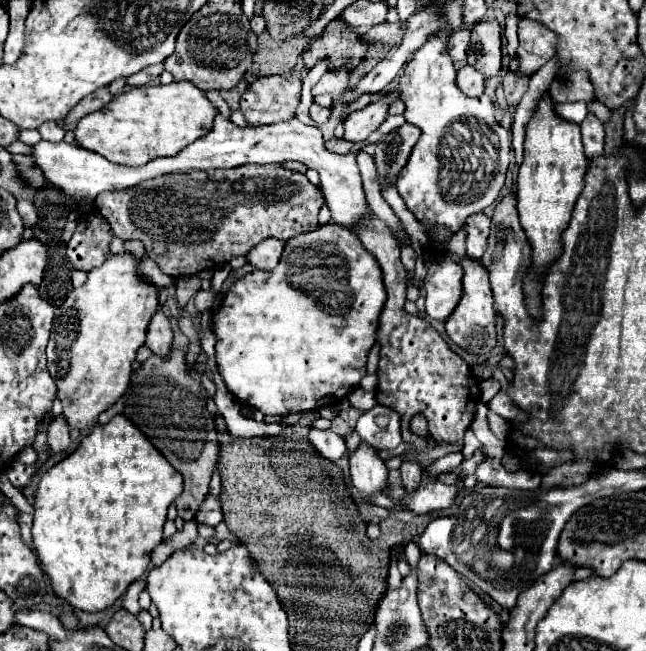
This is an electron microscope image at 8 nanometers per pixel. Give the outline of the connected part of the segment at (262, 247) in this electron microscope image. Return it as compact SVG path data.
M264 239L246 257L248 257L248 263L252 263L254 267L270 271L270 269L274 269L278 265L278 259L280 259L282 251L284 251L284 241Z

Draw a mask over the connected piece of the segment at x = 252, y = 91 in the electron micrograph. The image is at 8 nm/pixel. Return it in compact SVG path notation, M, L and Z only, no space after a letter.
M290 69L282 75L260 77L248 85L240 101L240 111L252 127L290 121L300 103L300 71Z

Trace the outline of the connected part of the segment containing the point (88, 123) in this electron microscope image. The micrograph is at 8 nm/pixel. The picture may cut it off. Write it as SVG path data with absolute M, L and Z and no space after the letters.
M174 81L170 85L130 87L116 95L106 107L80 119L76 139L84 149L104 155L108 161L120 165L144 165L154 157L172 157L186 145L206 135L218 109L210 103L206 93L188 81Z

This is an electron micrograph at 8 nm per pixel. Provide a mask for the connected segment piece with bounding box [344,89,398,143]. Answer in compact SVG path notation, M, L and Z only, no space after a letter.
M398 89L380 95L376 101L360 111L352 111L344 121L344 139L352 143L364 143L388 117L388 107L398 101Z

